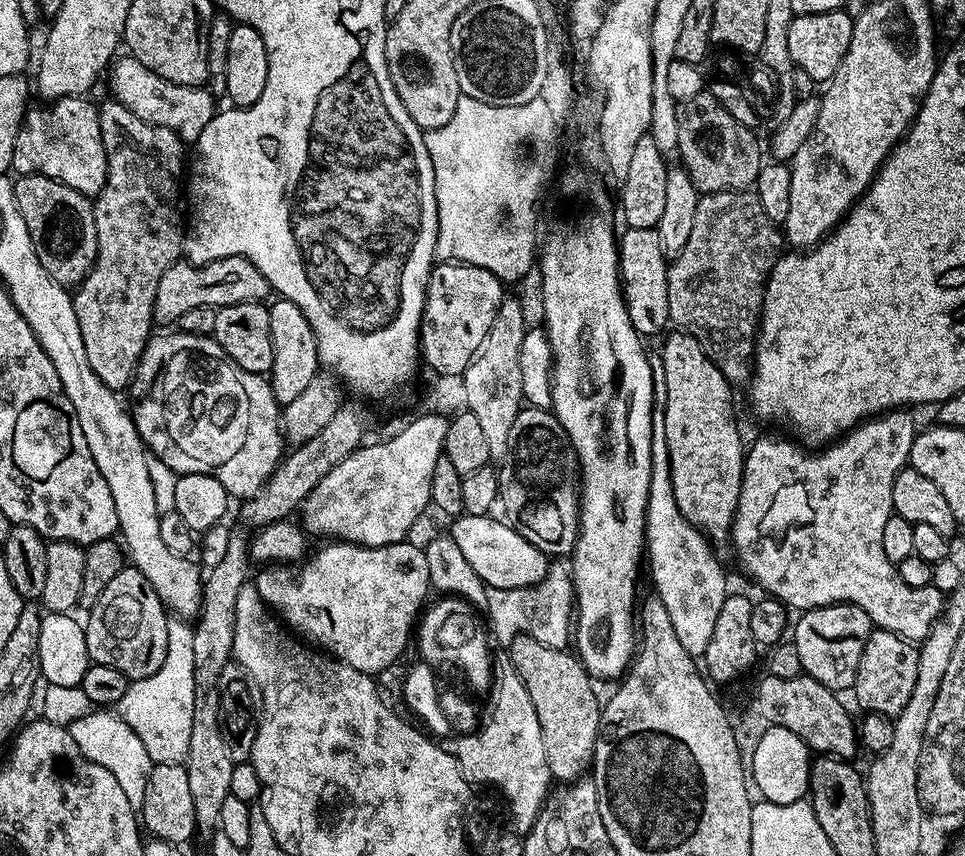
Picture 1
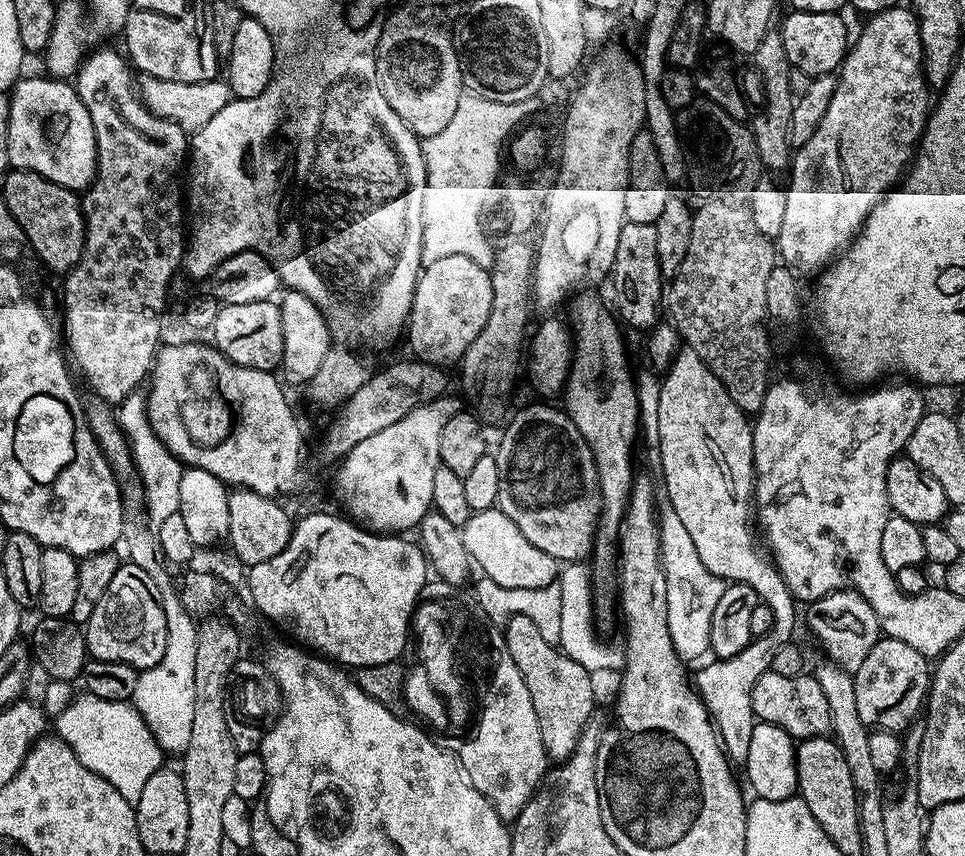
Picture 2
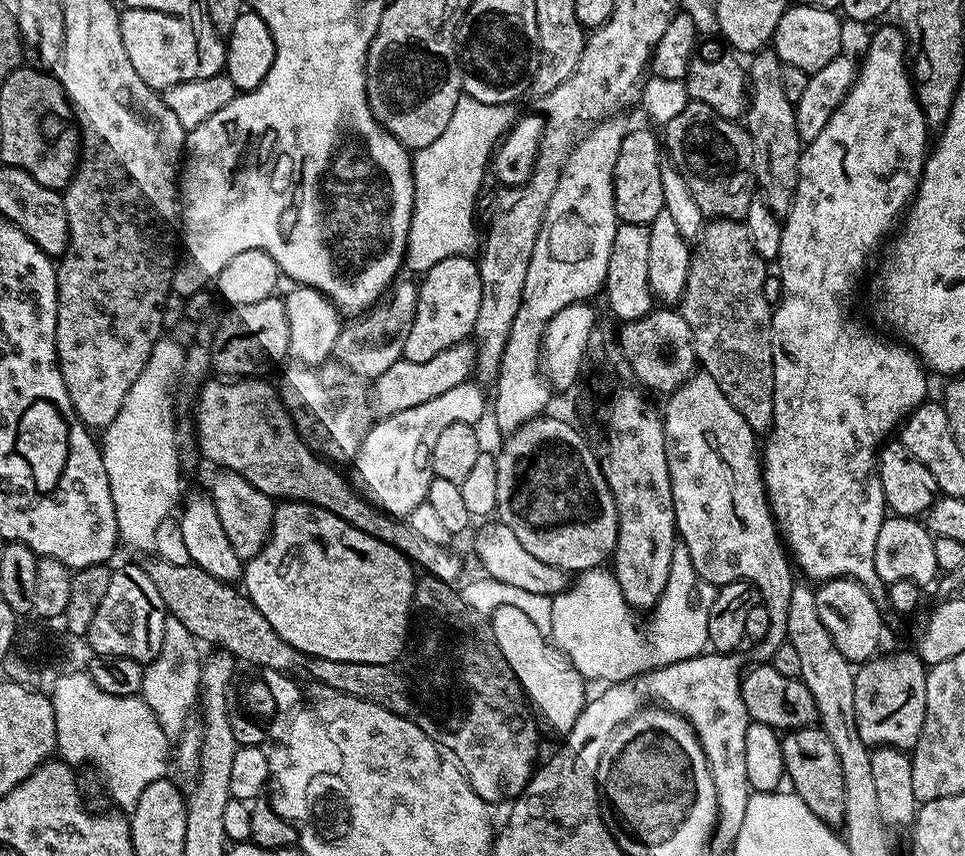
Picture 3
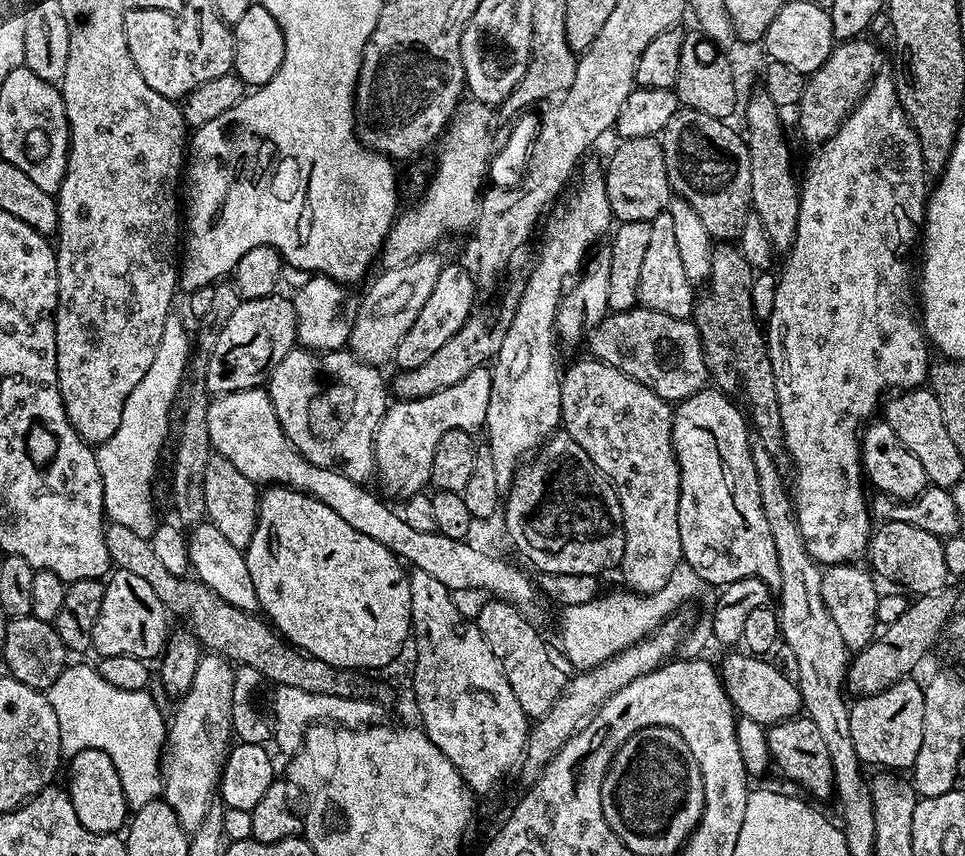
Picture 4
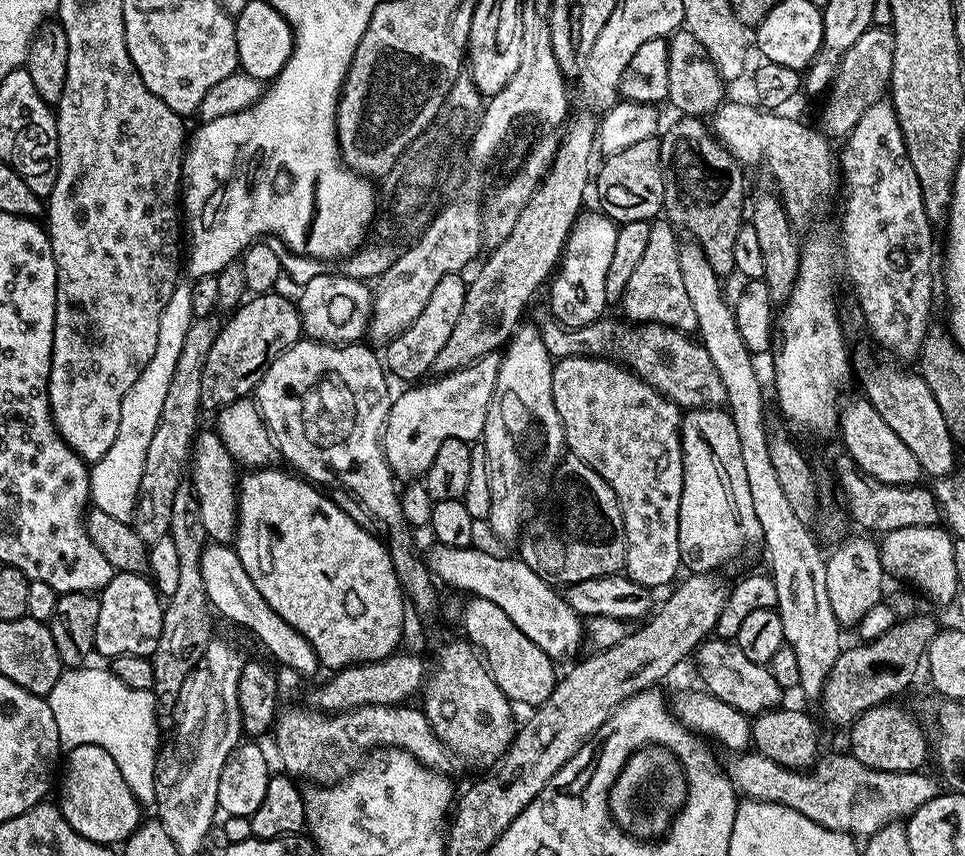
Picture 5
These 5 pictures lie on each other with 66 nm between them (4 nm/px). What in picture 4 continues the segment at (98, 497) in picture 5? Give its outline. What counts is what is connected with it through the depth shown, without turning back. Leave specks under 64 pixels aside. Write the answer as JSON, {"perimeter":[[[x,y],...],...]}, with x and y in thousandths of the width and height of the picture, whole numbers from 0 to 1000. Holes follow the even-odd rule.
{"perimeter":[[[182,367],[175,368],[172,381],[168,381],[168,400],[164,400],[164,410],[160,412],[160,423],[155,423],[155,432],[147,437],[147,446],[143,446],[143,451],[139,451],[128,467],[122,502],[118,502],[116,511],[98,525],[111,606],[152,629],[156,627],[164,611],[162,589],[158,585],[158,564],[162,561],[162,546],[166,542],[166,532],[174,514],[178,466],[188,461],[187,447],[195,430],[195,415],[200,411],[196,386],[191,384]]]}

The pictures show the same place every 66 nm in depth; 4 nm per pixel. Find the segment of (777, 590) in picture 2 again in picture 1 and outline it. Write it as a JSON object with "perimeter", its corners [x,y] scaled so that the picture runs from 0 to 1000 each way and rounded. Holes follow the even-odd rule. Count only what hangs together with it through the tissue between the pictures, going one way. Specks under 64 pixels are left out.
{"perimeter":[[[696,386],[687,397],[688,408],[684,411],[684,425],[688,429],[686,475],[698,584],[714,610],[739,637],[745,638],[755,630],[771,557],[773,514],[767,511],[763,481],[759,478],[761,453],[748,432],[740,428],[723,395],[714,388]]]}

